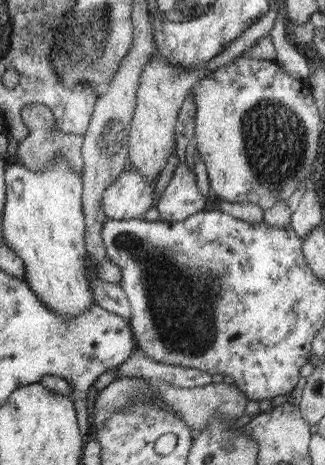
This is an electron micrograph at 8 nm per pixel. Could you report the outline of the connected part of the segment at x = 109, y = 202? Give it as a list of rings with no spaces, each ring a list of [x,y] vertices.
[[[136,169],[123,172],[103,194],[103,211],[109,219],[139,219],[153,207],[157,179],[144,181]]]

